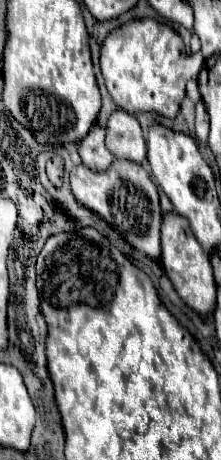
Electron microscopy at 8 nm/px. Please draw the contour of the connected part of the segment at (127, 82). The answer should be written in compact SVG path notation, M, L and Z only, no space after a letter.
M136 19L112 31L102 45L100 67L114 103L130 113L156 111L174 119L186 97L186 81L198 75L204 65L198 53L188 57L184 53L186 49L180 35L156 19Z

